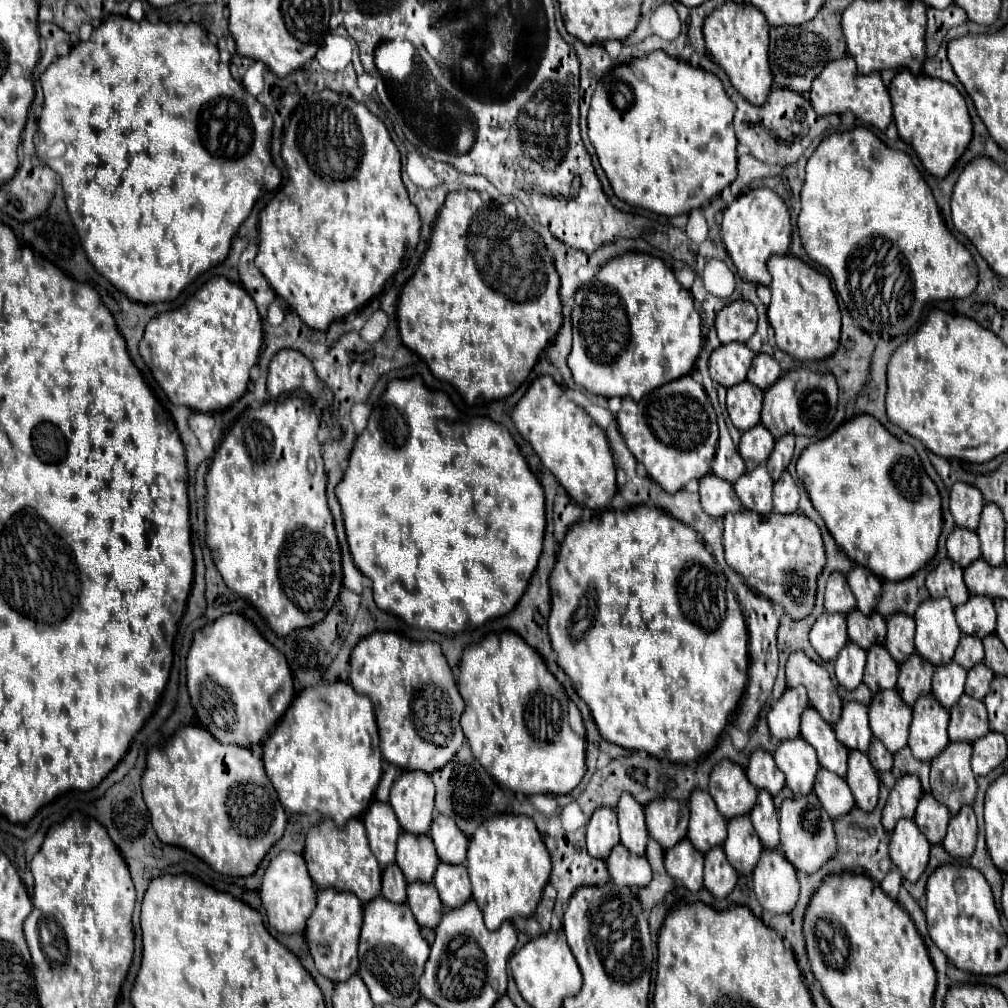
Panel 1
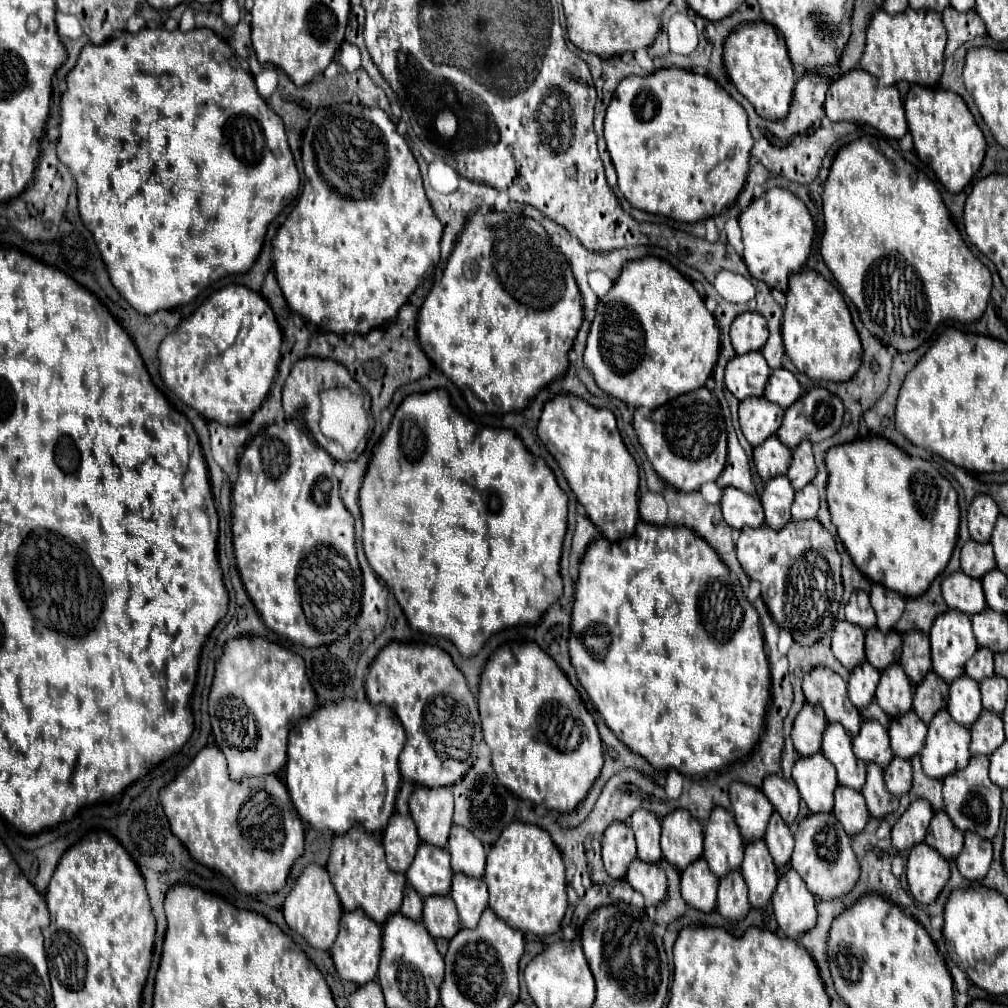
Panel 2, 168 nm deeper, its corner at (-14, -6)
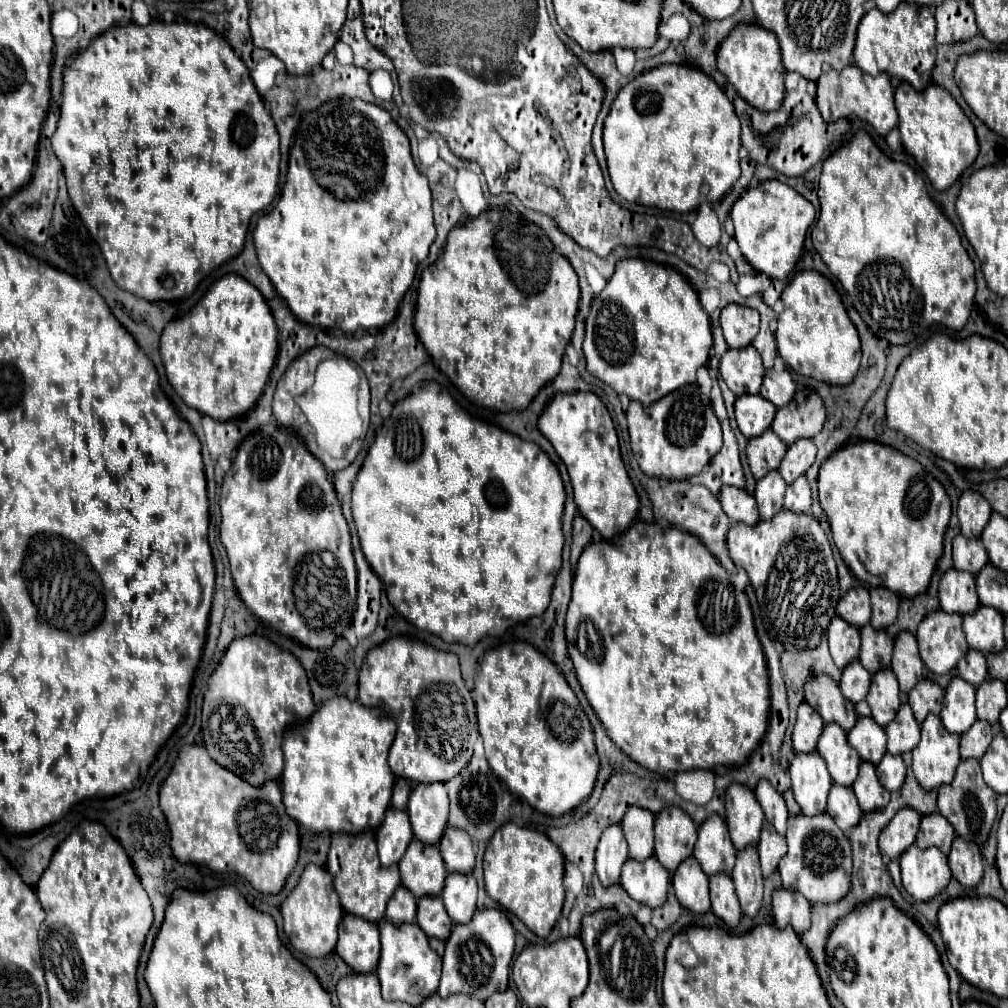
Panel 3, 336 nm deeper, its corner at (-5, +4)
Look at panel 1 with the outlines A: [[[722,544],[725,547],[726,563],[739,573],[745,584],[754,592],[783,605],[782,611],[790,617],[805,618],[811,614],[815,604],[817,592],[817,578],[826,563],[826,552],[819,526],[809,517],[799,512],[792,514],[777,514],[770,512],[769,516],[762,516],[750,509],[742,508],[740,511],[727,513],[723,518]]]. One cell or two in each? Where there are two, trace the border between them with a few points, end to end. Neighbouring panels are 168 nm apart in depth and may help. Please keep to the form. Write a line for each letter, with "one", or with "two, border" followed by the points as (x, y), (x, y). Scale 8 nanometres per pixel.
A: one

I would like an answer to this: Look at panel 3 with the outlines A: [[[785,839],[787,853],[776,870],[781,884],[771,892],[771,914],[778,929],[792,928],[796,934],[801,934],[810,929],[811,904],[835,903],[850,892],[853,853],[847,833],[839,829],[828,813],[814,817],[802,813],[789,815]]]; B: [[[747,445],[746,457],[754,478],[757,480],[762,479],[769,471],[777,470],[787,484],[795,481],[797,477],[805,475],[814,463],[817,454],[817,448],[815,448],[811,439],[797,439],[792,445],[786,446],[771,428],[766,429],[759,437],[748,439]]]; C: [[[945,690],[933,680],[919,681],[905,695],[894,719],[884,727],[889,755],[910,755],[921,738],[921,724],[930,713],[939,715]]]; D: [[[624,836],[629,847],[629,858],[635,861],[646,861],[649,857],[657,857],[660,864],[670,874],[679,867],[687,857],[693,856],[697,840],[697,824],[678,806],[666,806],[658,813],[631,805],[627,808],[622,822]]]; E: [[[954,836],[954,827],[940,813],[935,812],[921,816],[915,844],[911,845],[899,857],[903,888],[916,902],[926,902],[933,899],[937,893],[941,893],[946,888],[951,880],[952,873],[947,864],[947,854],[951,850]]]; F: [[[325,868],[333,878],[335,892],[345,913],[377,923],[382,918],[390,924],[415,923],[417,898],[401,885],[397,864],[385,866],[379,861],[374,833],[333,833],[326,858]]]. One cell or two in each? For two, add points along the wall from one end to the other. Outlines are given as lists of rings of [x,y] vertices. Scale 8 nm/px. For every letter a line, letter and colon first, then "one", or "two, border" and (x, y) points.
A: two, border (780, 885), (797, 890), (811, 903)
B: two, border (788, 446), (782, 458), (777, 469)
C: two, border (906, 700), (911, 708), (913, 717), (920, 724)
D: two, border (655, 813), (653, 820), (654, 855)
E: two, border (914, 844), (922, 848), (927, 846), (936, 847), (946, 856)
F: two, border (400, 883), (386, 902), (385, 917)

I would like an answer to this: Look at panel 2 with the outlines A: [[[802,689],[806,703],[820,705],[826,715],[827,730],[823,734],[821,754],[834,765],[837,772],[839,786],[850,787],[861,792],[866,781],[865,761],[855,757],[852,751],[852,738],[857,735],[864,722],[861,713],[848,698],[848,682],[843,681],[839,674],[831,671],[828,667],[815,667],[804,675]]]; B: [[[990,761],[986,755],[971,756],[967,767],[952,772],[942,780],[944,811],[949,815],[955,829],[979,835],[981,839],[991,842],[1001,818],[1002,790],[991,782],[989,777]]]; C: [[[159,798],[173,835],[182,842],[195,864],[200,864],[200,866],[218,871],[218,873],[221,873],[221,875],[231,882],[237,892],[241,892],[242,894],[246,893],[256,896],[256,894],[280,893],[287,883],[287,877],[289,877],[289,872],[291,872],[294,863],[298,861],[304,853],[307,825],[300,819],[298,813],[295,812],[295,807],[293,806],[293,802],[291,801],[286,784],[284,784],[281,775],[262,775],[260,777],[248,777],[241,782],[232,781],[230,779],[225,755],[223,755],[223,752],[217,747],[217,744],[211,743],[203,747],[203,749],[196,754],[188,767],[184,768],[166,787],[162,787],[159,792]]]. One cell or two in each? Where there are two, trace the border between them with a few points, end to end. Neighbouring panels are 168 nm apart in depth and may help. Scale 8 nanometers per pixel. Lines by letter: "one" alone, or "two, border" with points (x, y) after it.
A: two, border (829, 723), (838, 722), (852, 737)
B: one
C: one

